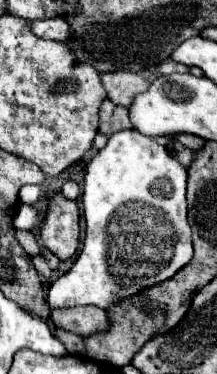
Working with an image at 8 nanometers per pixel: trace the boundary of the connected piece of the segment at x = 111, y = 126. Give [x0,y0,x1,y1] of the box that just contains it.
[100,100,132,136]

